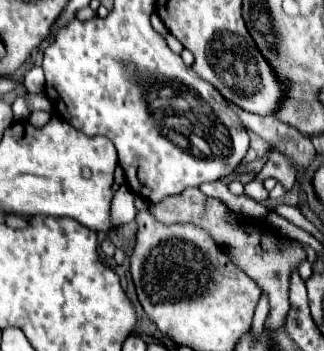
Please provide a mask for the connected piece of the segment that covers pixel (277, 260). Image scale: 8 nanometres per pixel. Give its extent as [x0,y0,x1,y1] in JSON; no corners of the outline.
[152,187,306,326]

